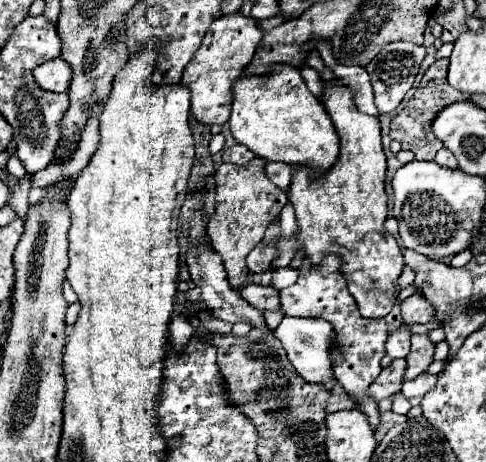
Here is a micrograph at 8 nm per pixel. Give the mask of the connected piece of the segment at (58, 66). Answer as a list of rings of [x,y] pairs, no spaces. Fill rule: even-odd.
[[[52,58],[34,68],[34,76],[40,88],[50,92],[68,92],[68,84],[72,82],[72,68],[62,58]]]

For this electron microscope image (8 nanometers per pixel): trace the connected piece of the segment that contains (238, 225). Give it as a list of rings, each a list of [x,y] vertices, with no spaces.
[[[252,158],[244,168],[238,168],[234,164],[222,164],[214,178],[216,178],[216,210],[210,216],[210,222],[206,226],[206,234],[212,242],[212,248],[220,254],[224,260],[228,280],[232,286],[242,286],[248,274],[246,268],[246,256],[248,252],[262,240],[266,226],[276,220],[288,202],[288,196],[284,190],[276,188],[272,180],[268,180],[264,172],[264,158]]]

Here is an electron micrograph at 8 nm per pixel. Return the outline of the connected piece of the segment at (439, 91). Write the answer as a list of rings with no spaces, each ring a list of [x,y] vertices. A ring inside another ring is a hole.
[[[436,60],[422,76],[414,96],[406,102],[406,106],[392,118],[390,124],[390,138],[398,140],[402,144],[402,150],[412,150],[416,160],[434,160],[436,152],[442,148],[442,142],[430,132],[430,122],[434,120],[434,116],[440,112],[440,108],[452,104],[452,102],[460,102],[460,100],[468,100],[470,96],[456,92],[452,86],[448,86],[446,82],[446,70],[448,70],[448,60]]]

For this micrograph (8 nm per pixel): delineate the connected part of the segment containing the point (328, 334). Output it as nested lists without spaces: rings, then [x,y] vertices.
[[[284,316],[278,328],[274,330],[274,336],[282,342],[284,350],[288,352],[288,358],[296,372],[304,376],[308,382],[324,382],[328,388],[334,384],[334,374],[330,368],[330,338],[332,338],[332,326],[326,320],[320,318],[298,318],[298,316]]]

